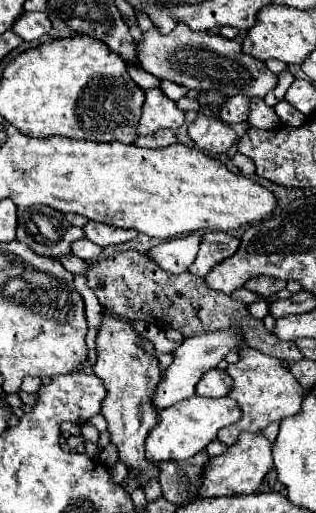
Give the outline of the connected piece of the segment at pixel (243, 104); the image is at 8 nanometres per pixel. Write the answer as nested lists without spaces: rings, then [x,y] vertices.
[[[234,95],[226,99],[226,103],[220,109],[220,119],[228,125],[244,123],[248,121],[248,115],[250,115],[250,97],[246,95]]]

